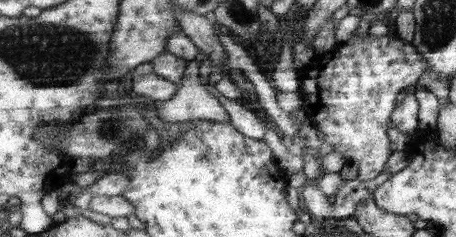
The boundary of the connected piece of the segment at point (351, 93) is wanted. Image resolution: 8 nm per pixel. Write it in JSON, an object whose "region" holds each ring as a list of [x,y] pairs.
{"region":[[[354,34],[348,41],[342,41],[330,50],[322,54],[315,53],[312,62],[300,72],[301,93],[303,95],[302,107],[306,114],[310,116],[311,122],[323,140],[332,144],[334,151],[343,154],[347,161],[358,162],[357,182],[368,182],[378,178],[387,170],[388,160],[394,154],[392,140],[388,136],[396,100],[408,86],[416,87],[414,93],[420,104],[418,112],[418,122],[420,122],[420,132],[435,130],[436,118],[438,116],[438,106],[440,101],[430,90],[419,88],[419,80],[428,72],[428,61],[426,57],[418,51],[412,42],[405,42],[400,38],[384,36],[374,38],[374,36],[358,36]]]}

